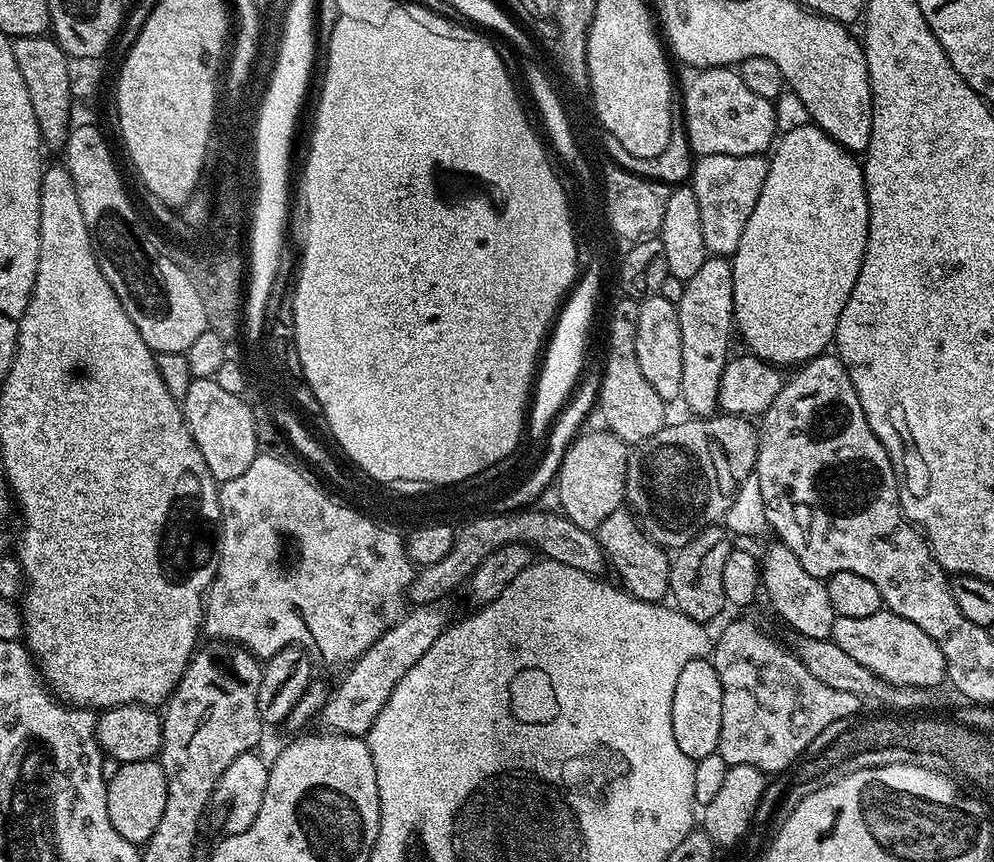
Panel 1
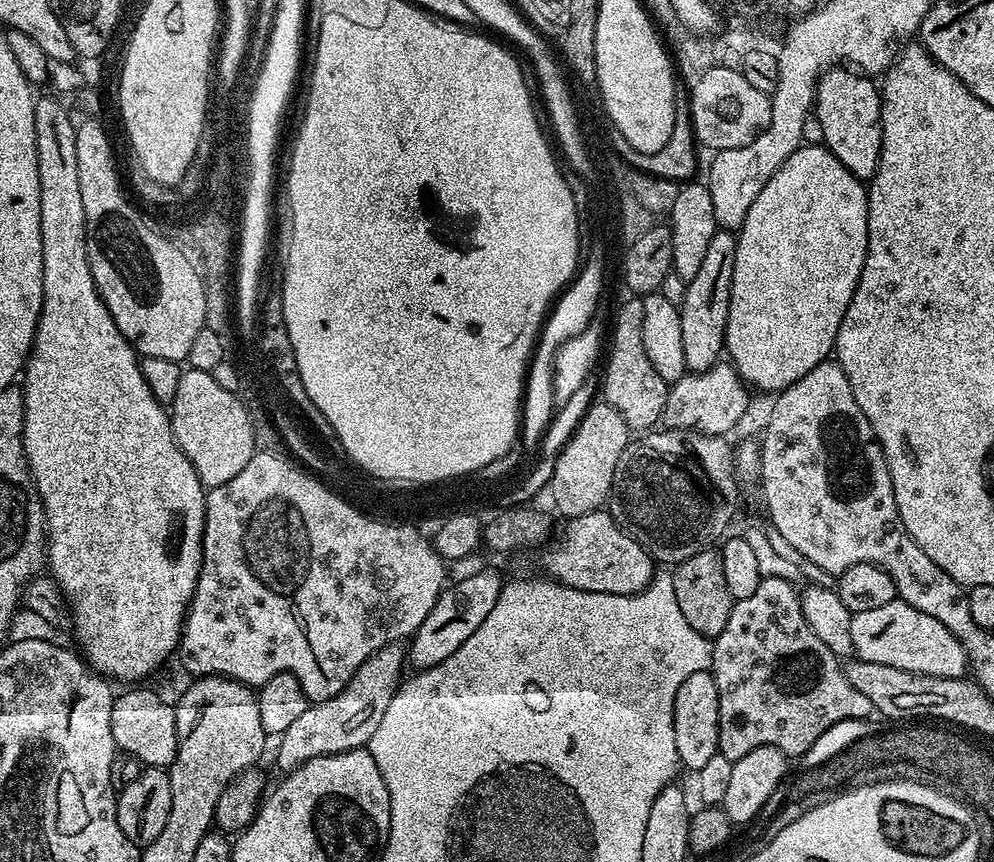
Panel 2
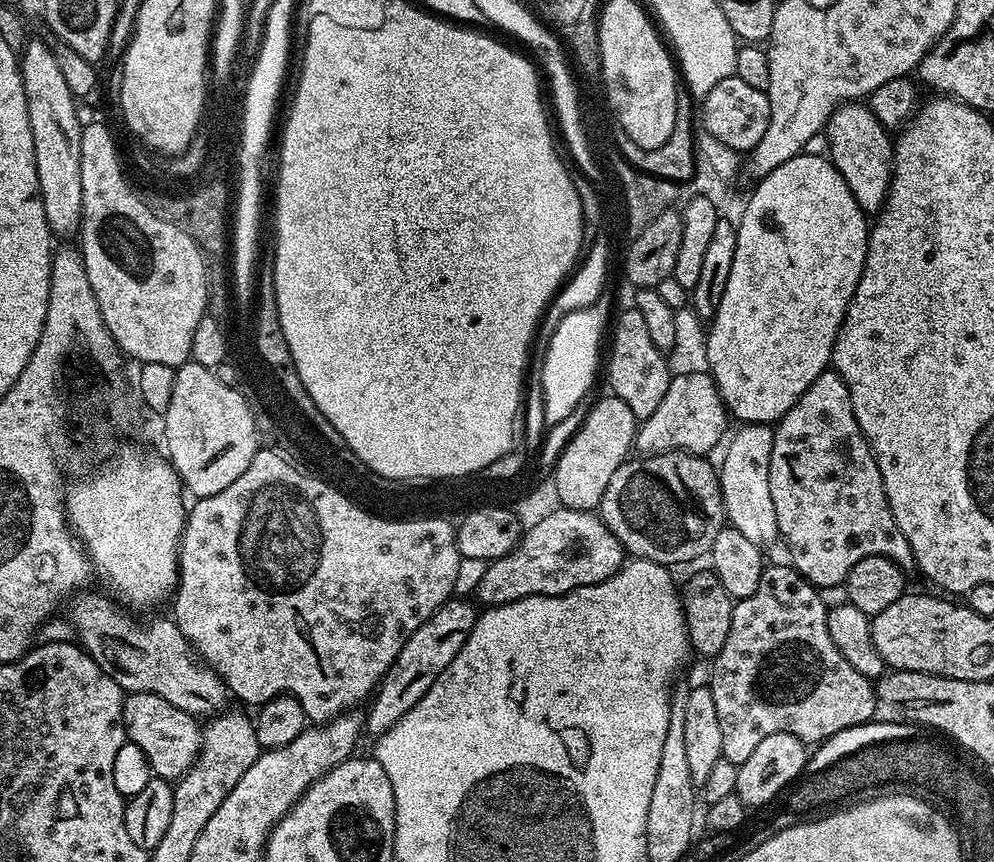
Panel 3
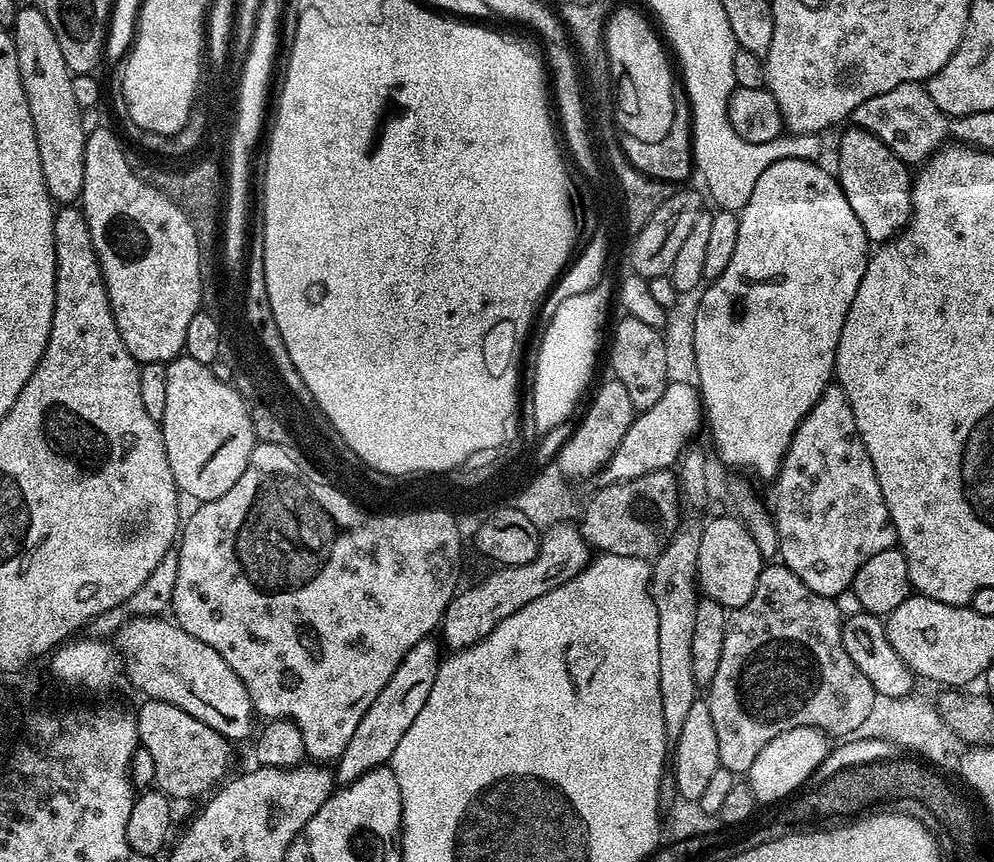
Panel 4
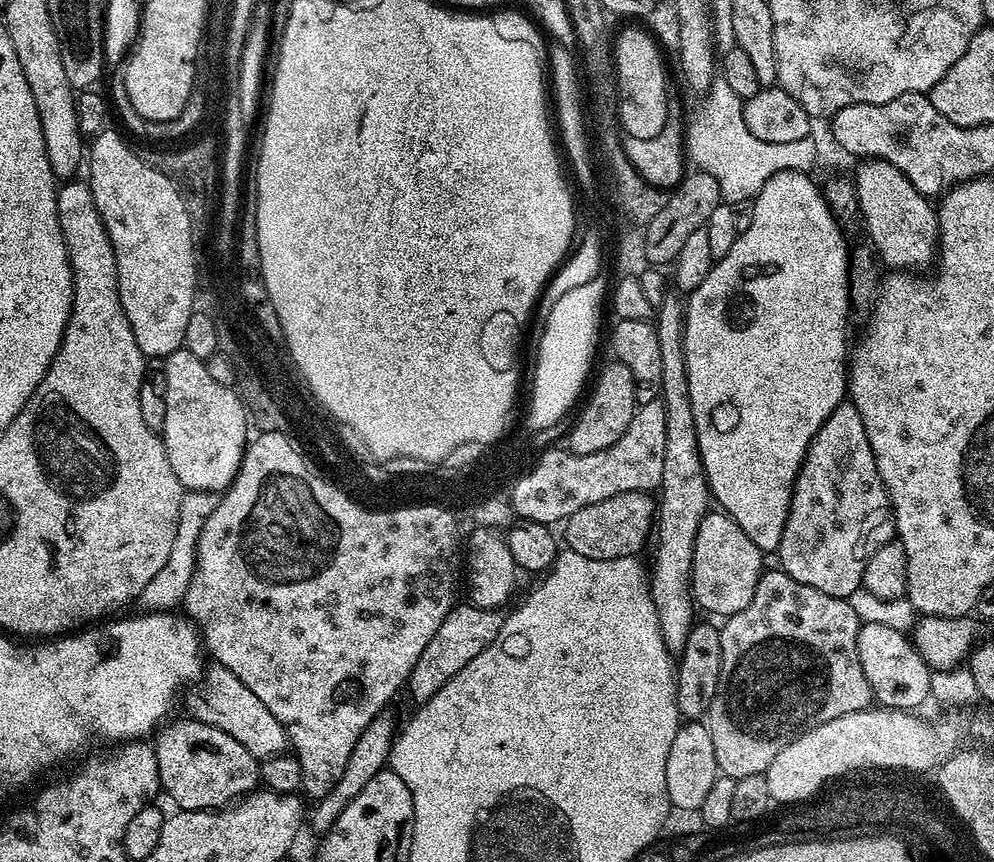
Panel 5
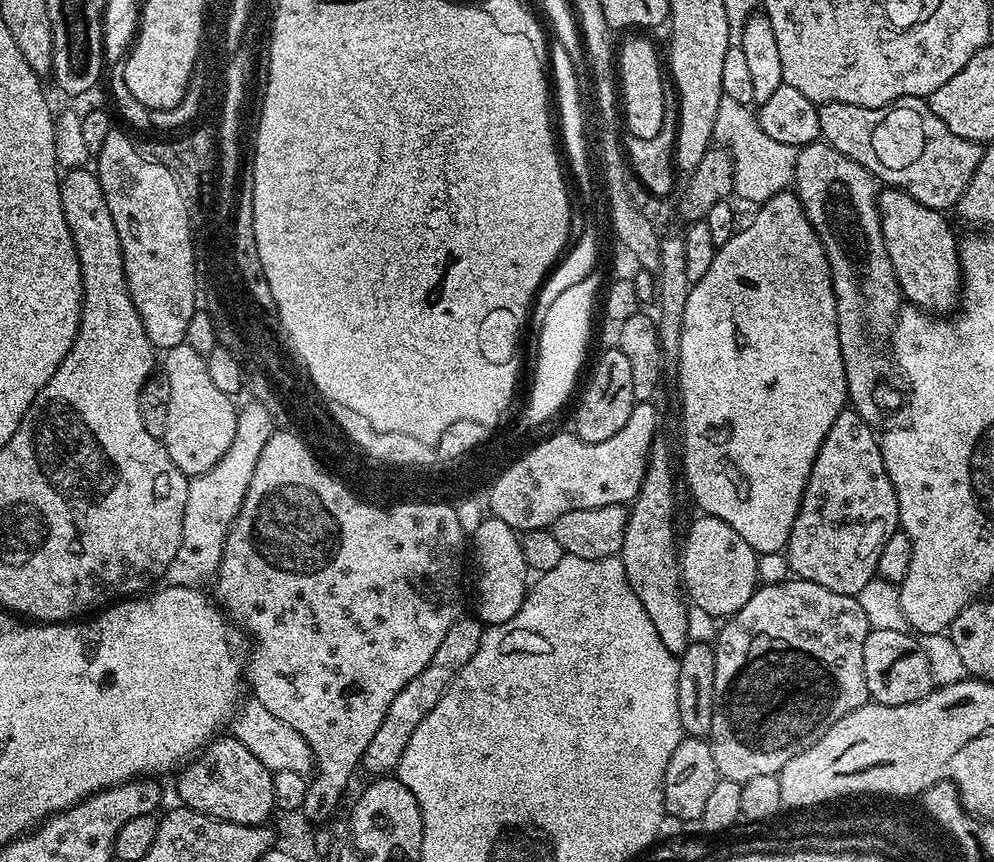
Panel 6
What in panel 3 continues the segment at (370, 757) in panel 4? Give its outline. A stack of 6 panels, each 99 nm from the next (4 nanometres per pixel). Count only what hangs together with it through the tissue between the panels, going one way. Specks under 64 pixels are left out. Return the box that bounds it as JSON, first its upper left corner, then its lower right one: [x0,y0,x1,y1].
[366,598,478,738]

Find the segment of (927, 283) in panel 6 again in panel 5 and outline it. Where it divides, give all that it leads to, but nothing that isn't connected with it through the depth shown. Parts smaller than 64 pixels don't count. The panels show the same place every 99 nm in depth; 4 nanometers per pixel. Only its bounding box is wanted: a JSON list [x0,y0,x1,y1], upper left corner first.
[854,158,940,270]

